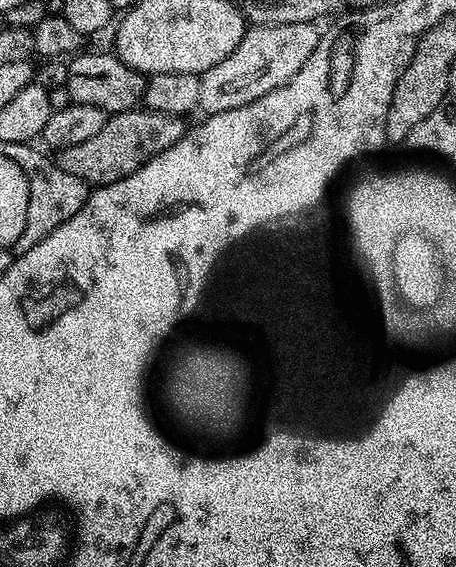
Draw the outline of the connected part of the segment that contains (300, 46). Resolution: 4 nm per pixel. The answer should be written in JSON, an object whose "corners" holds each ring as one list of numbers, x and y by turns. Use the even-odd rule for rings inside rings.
{"corners":[[294,22,290,26,252,26,247,29,234,48,230,58,222,58,218,66,210,66,200,76,202,98,200,108,205,113,225,112,238,106,246,106,262,94,270,94,270,90,281,88,302,66,306,66,306,58,314,54,314,46,318,46,322,35,316,24]]}

